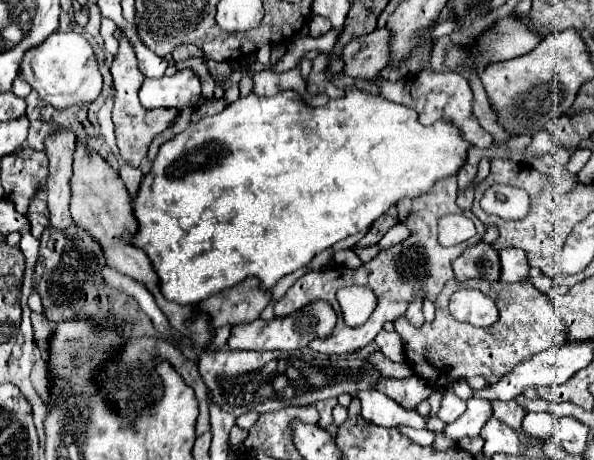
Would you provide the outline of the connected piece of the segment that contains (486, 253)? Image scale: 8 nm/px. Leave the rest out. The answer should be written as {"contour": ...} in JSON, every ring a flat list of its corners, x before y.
{"contour":[[477,242,469,246,457,260,453,260,455,280,467,278,487,278,499,280,499,260,495,258,495,250,487,242]]}

